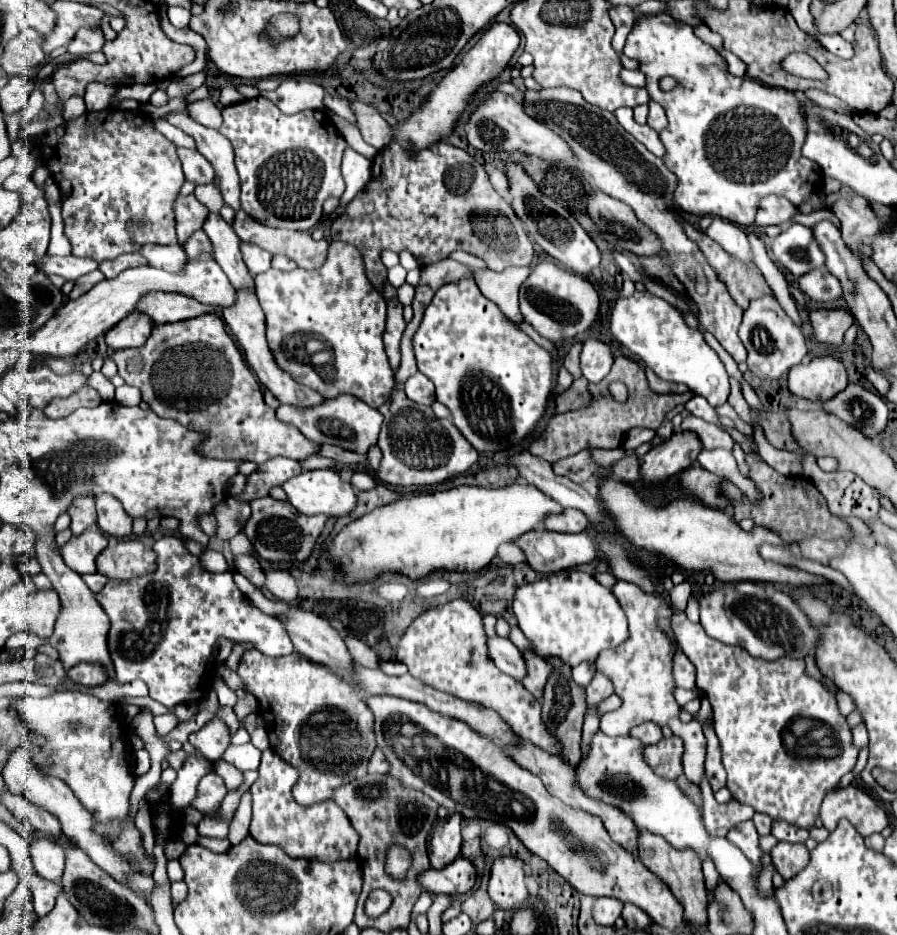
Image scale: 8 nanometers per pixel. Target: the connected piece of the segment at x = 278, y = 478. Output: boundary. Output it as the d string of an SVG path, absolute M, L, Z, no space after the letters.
M287 457L267 459L265 463L257 465L255 473L249 475L247 487L245 487L245 491L237 499L249 501L249 499L265 497L271 487L283 485L287 479L299 475L299 471L301 471L301 465L295 459L287 459Z

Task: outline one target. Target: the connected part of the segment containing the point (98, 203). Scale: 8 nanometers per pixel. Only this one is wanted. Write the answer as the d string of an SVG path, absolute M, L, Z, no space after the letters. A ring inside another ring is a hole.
M99 111L99 113L87 113L79 119L67 121L63 125L59 125L57 129L51 129L47 133L43 133L39 137L41 143L41 161L47 165L47 169L51 171L51 177L57 181L59 189L61 189L61 201L63 201L63 223L65 223L65 235L73 247L73 255L75 257L89 257L95 261L103 261L103 259L115 259L117 255L123 253L131 253L137 251L143 243L157 243L157 245L173 245L177 243L177 235L175 235L175 217L173 217L173 201L175 195L179 195L179 189L185 181L185 175L179 167L179 157L175 155L175 145L171 141L167 141L159 131L153 129L151 117L143 111Z

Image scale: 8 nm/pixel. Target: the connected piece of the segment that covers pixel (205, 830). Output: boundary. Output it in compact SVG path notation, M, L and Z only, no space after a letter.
M203 817L201 823L197 825L197 831L201 837L215 837L215 839L225 839L227 837L227 823Z

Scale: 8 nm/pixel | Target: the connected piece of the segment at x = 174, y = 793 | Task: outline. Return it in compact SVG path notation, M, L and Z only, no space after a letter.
M187 755L183 767L177 771L175 783L171 785L171 803L173 803L173 807L179 807L179 811L185 809L191 803L191 799L195 797L195 789L197 789L199 779L203 775L207 775L209 771L213 771L213 765L207 759Z

